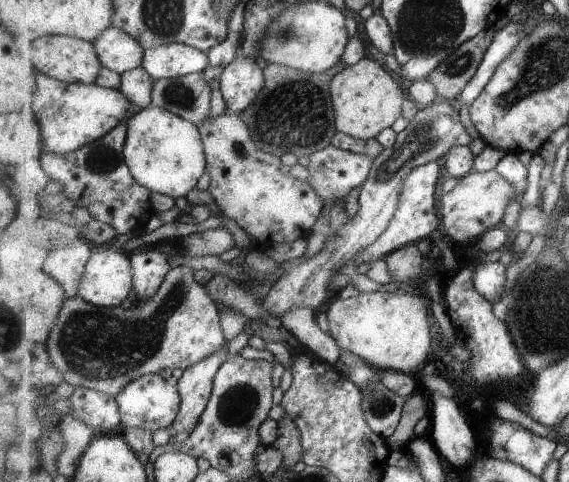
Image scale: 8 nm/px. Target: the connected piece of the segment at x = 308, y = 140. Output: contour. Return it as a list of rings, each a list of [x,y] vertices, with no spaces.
[[[341,60],[327,71],[312,74],[283,64],[264,64],[265,87],[253,105],[240,115],[249,126],[256,145],[265,153],[292,154],[296,158],[311,156],[331,145],[331,139],[339,131],[330,87],[333,78],[347,66]]]

